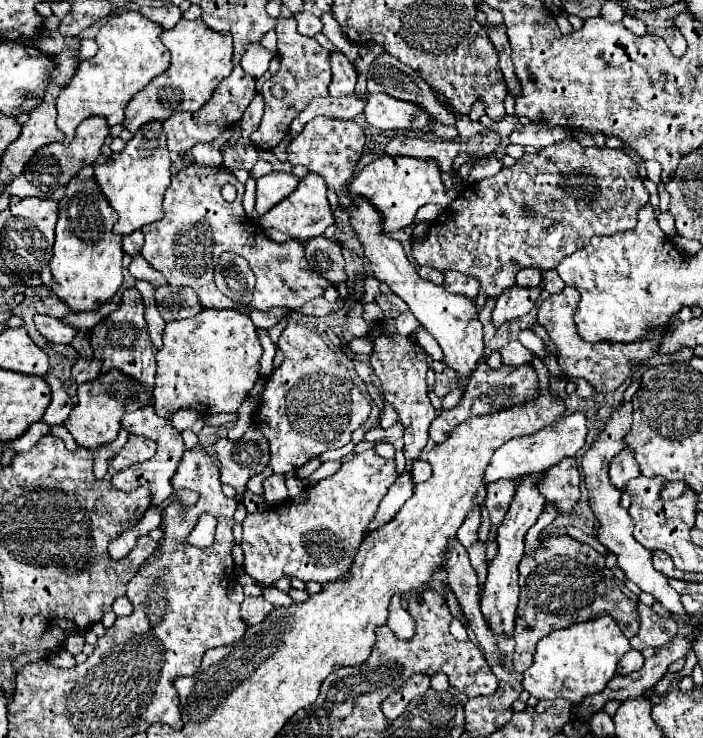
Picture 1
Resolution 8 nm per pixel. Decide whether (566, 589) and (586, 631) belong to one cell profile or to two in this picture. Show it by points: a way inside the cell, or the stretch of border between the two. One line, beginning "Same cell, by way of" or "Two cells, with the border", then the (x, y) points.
Two cells, with the border (536, 652), (539, 640), (548, 636), (551, 632), (576, 623), (593, 620), (593, 618), (602, 615), (612, 616), (621, 632), (629, 639)

